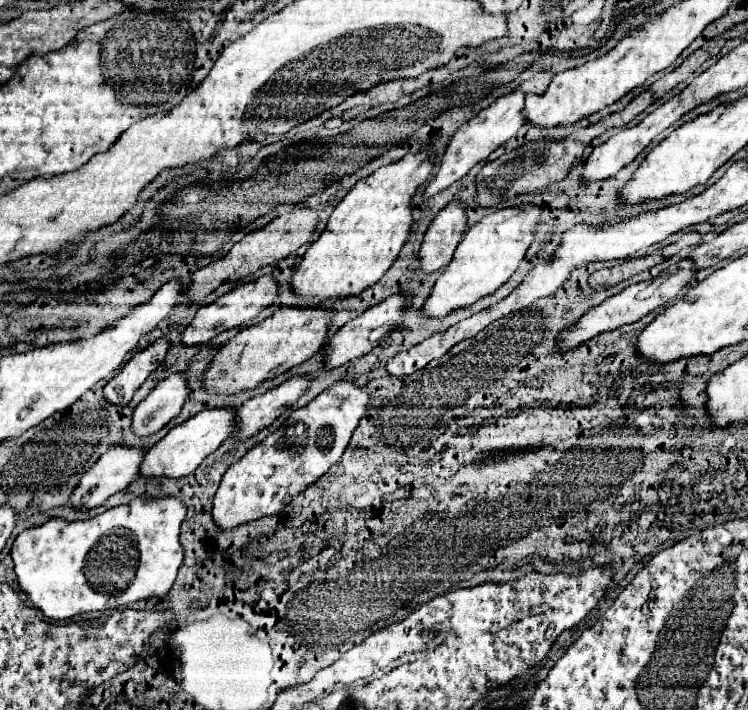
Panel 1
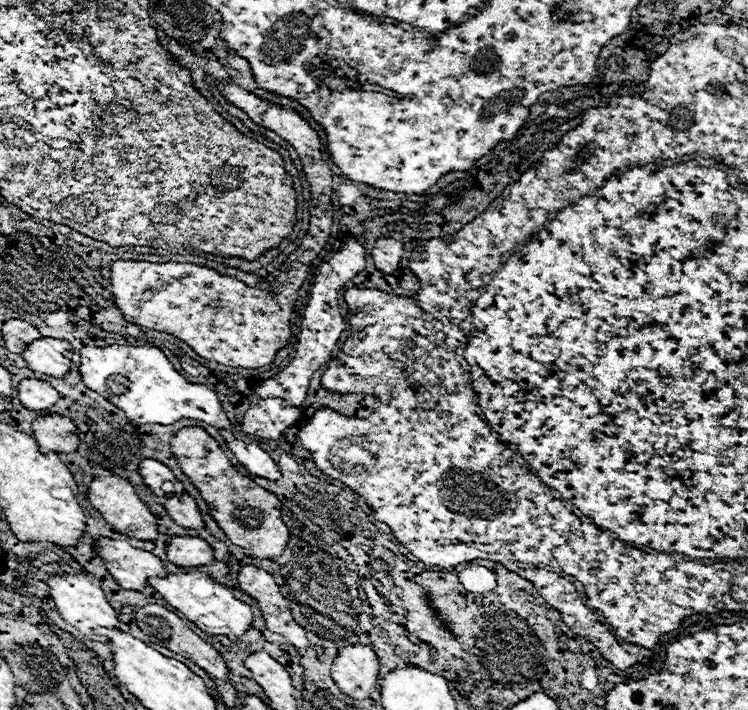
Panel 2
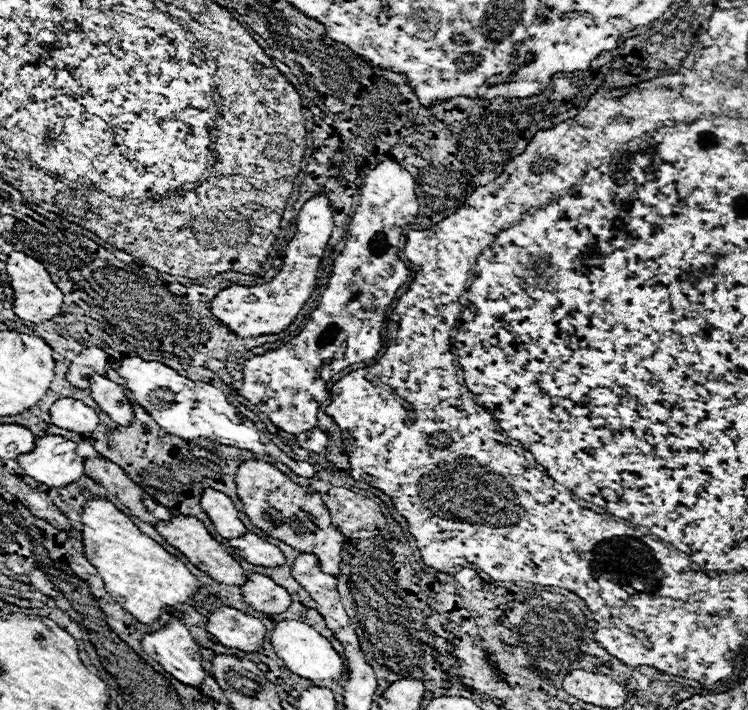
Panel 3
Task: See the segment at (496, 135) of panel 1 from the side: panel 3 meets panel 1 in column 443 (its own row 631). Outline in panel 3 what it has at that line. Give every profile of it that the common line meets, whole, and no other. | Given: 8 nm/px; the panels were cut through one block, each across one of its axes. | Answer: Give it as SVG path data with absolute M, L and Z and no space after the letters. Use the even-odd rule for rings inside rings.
M172 620L166 628L144 636L142 646L148 656L186 686L198 688L208 676L200 646L194 642L190 630L178 620Z

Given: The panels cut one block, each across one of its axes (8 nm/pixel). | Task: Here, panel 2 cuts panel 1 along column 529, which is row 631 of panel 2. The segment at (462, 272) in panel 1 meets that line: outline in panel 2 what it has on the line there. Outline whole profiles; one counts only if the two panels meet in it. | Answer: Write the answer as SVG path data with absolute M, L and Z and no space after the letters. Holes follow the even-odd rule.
M188 572L188 574L170 574L168 578L150 578L150 586L162 594L162 598L192 620L198 628L212 636L242 636L250 630L254 614L252 606L238 600L232 590L224 584L218 584L208 574Z

